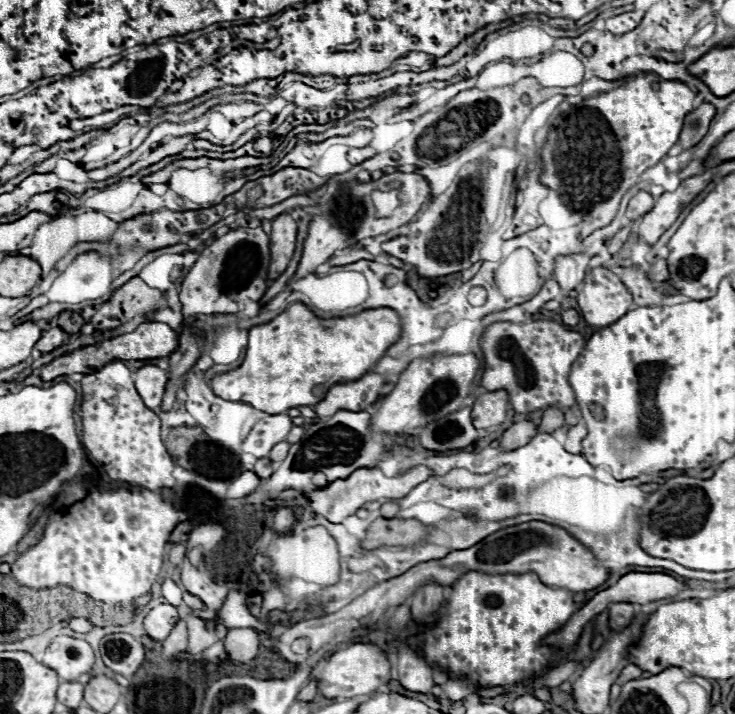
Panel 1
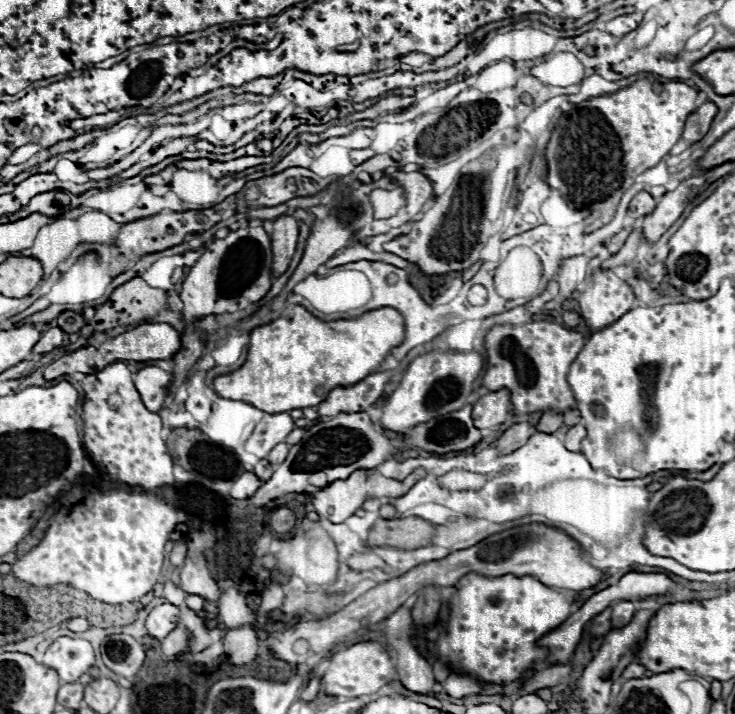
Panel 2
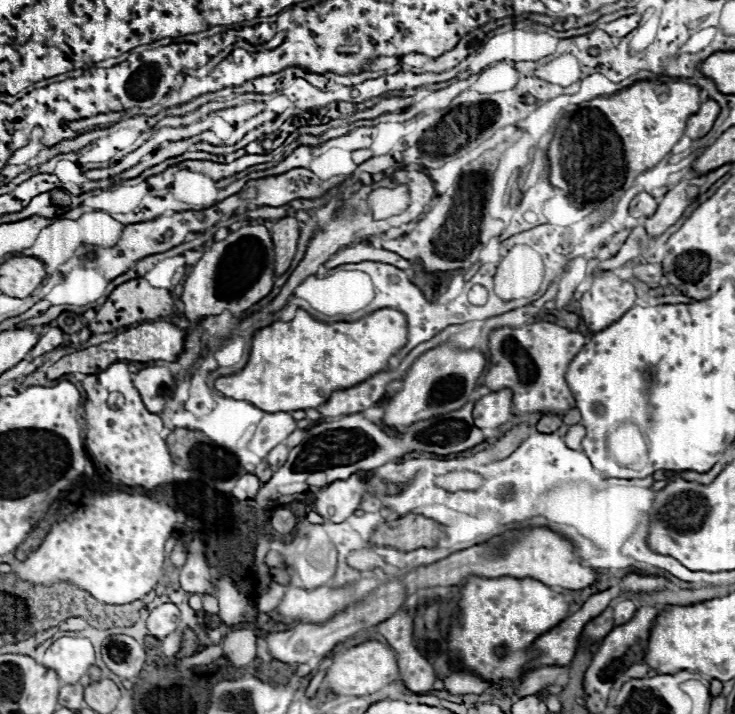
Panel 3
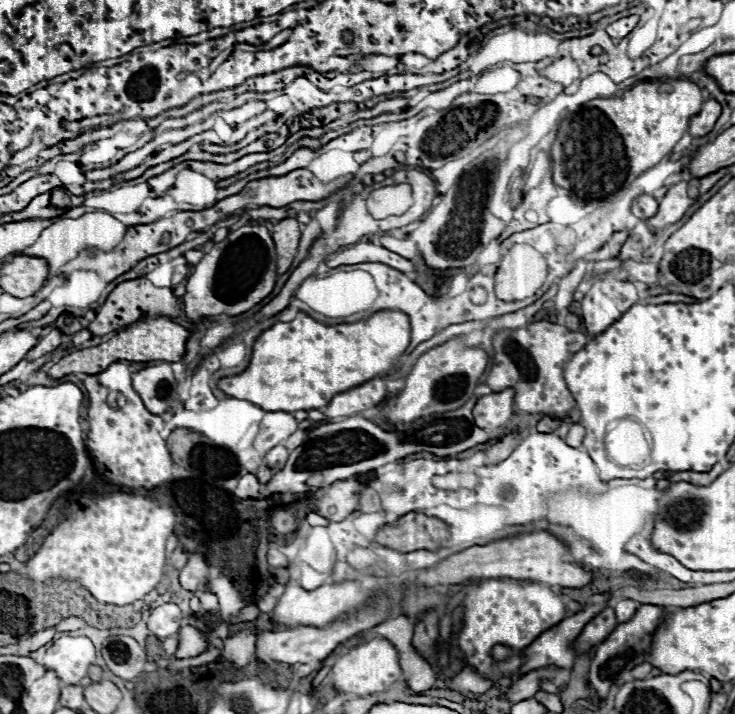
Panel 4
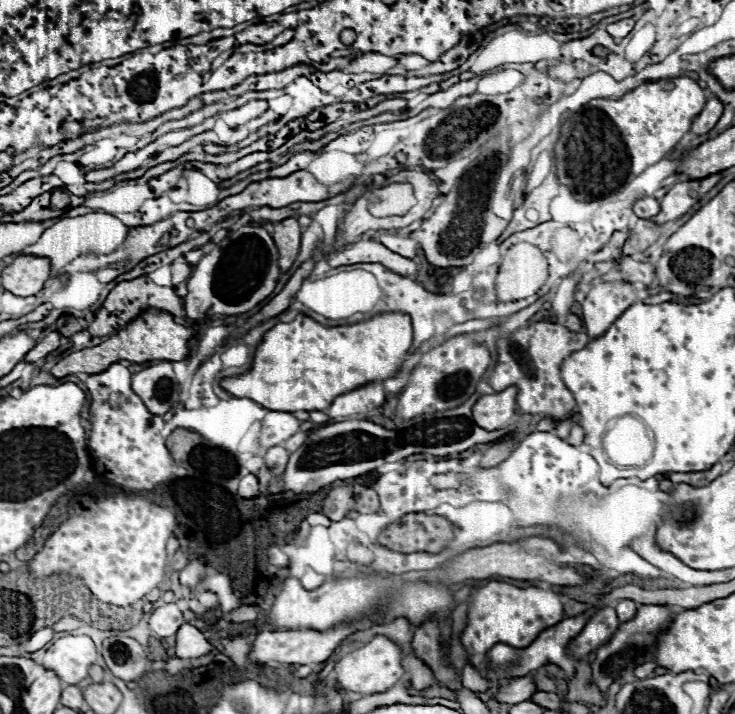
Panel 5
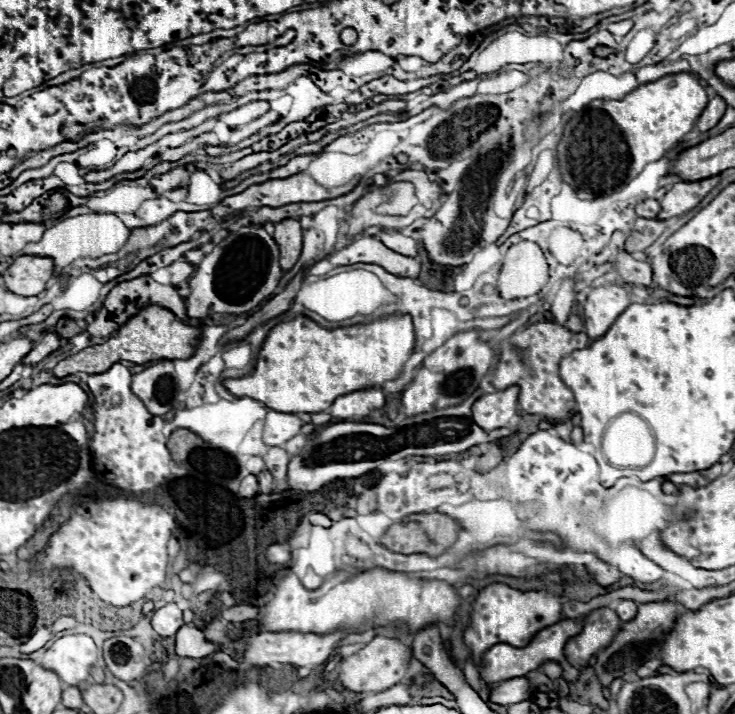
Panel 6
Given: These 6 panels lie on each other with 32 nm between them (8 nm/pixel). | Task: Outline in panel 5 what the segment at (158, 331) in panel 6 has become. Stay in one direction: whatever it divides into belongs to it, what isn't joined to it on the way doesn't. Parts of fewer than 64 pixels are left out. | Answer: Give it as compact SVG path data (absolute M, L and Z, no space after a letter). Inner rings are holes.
M146 310L142 312L136 320L132 320L124 330L120 330L116 336L112 336L110 340L92 346L92 348L84 348L80 352L74 352L66 358L62 358L52 370L50 374L54 378L64 378L68 374L78 374L78 372L86 372L86 374L98 374L104 372L110 364L118 362L118 360L128 360L128 362L148 362L148 360L168 360L168 362L178 362L184 360L188 356L188 342L192 340L196 332L192 328L186 328L178 322L174 322L174 318L166 312L152 312Z

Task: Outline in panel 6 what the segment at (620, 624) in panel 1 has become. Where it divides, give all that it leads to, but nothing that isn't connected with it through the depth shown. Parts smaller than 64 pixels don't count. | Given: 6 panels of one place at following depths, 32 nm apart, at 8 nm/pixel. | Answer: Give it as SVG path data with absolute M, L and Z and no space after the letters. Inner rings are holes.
M620 600L618 608L616 608L616 614L620 616L622 622L628 622L628 620L632 620L636 616L636 608L638 608L636 602L632 602L632 600Z

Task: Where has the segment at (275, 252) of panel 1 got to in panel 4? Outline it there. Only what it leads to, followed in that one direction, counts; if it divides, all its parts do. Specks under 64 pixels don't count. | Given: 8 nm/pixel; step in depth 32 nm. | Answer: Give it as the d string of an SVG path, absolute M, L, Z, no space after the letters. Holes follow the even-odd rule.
M284 218L284 220L276 222L274 230L272 230L272 238L276 244L278 274L284 274L290 268L290 264L296 256L296 250L298 250L300 228L298 228L296 218Z

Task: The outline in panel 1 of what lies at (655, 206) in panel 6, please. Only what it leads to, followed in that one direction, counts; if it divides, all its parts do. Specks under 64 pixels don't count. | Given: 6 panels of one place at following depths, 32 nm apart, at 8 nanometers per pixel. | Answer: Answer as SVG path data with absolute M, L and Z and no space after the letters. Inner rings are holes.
M642 190L639 191L632 200L630 200L626 214L628 218L636 220L640 218L640 216L644 216L646 212L650 212L650 210L652 210L652 206L654 206L652 196L650 196L650 193Z

